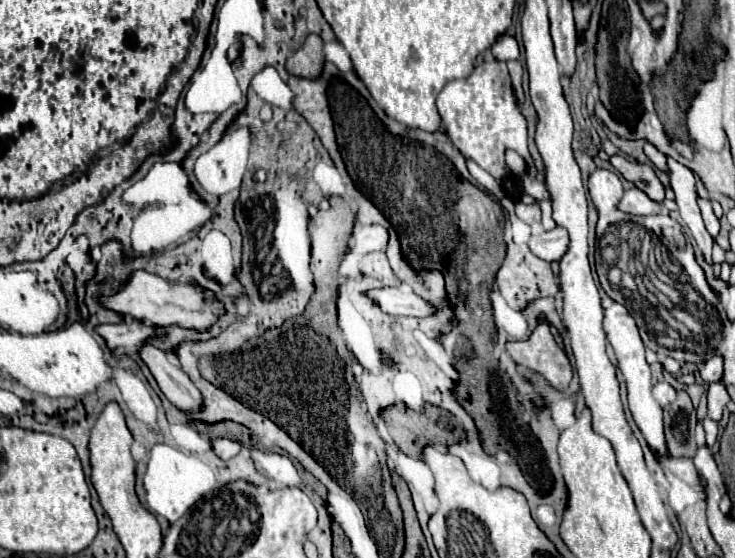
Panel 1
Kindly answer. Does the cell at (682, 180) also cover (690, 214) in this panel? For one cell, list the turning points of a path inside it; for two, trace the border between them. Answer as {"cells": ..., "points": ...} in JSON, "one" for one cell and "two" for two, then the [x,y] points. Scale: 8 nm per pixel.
{"cells":"one","points":[[682,197]]}

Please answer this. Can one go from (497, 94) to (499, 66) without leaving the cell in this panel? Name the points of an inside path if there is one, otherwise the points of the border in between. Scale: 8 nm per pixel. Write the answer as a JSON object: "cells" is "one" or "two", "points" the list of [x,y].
{"cells":"one","points":[[498,80]]}

